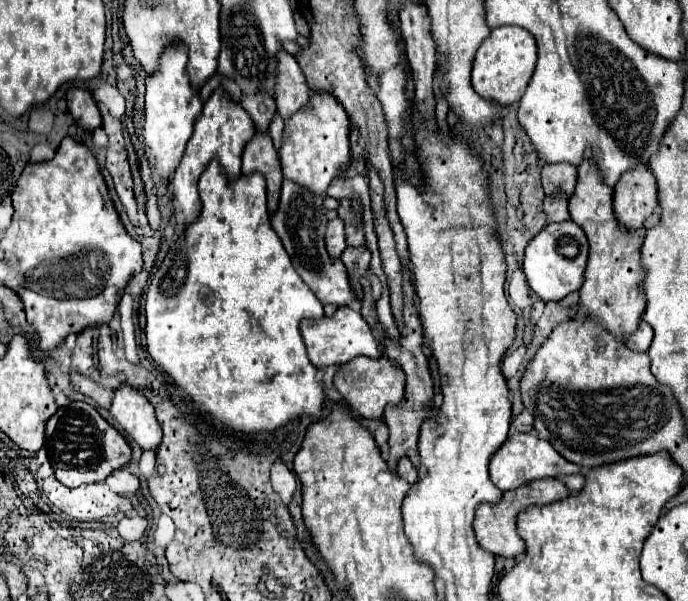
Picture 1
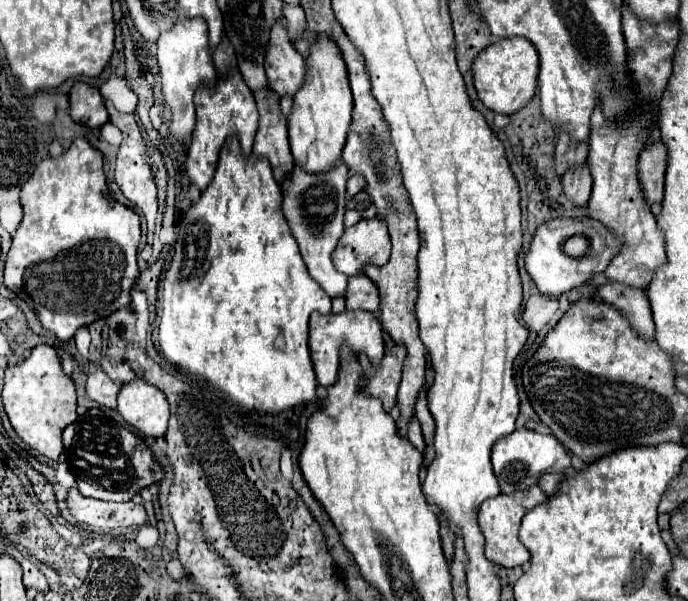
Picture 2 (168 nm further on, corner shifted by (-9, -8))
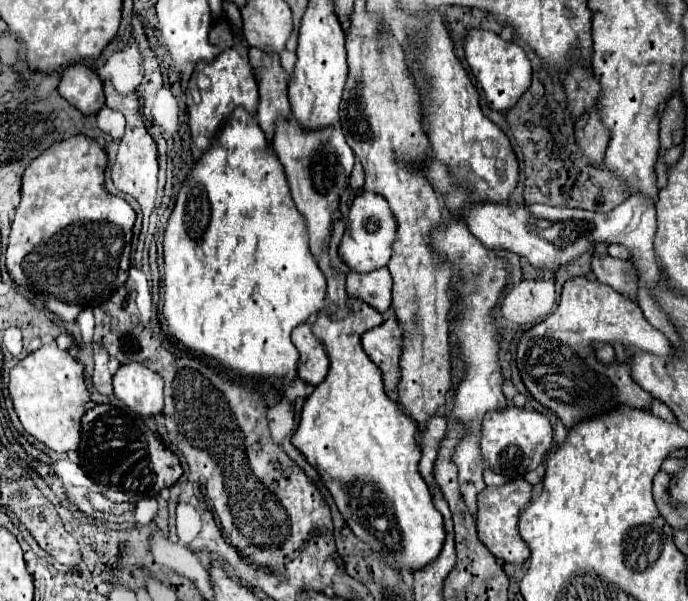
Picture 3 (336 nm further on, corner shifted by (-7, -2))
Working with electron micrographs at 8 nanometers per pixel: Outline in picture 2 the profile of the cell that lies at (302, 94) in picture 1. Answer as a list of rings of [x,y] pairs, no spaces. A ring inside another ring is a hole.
[[[286,18],[272,28],[272,40],[268,42],[268,56],[264,58],[264,68],[268,74],[268,84],[278,96],[296,94],[304,82],[304,58],[292,46],[288,38]]]

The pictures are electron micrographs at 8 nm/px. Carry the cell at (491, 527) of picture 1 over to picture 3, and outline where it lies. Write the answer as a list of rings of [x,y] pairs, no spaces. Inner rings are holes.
[[[514,480],[508,482],[506,486],[486,488],[478,494],[478,516],[476,516],[478,538],[502,562],[522,564],[530,556],[530,550],[526,542],[520,538],[516,528],[520,512],[530,504],[530,498],[532,498],[532,484],[528,484],[526,480]]]

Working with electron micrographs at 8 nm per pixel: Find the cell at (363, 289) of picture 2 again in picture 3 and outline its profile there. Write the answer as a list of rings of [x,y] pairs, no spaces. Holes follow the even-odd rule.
[[[378,268],[368,274],[352,272],[346,276],[348,296],[362,300],[380,314],[386,312],[392,304],[392,278],[388,268]]]

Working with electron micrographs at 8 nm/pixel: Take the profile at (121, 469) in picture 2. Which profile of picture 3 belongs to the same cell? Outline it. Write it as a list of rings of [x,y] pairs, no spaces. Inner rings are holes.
[[[96,404],[82,416],[80,468],[112,502],[138,502],[140,498],[158,496],[162,488],[170,488],[182,474],[178,458],[162,444],[158,432],[144,424],[144,418],[116,408],[112,404]]]

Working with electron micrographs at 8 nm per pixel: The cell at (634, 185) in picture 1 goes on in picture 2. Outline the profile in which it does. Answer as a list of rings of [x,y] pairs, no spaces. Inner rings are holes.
[[[664,142],[644,148],[640,154],[640,182],[646,200],[660,202],[664,194],[664,176],[666,176],[666,148]]]

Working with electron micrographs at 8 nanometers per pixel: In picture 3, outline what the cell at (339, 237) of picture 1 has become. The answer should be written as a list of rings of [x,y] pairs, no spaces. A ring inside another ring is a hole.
[[[364,192],[356,196],[348,214],[348,228],[338,246],[338,254],[354,272],[372,272],[376,268],[384,268],[390,260],[390,246],[394,242],[394,216],[386,206],[386,200],[378,198],[378,194]]]

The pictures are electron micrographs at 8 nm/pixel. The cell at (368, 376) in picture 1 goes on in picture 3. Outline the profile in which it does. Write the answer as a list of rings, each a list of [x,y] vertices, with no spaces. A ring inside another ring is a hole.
[[[390,316],[380,326],[362,334],[362,348],[368,358],[380,368],[384,392],[392,398],[396,396],[396,384],[400,374],[400,356],[402,356],[402,330],[398,320]]]

